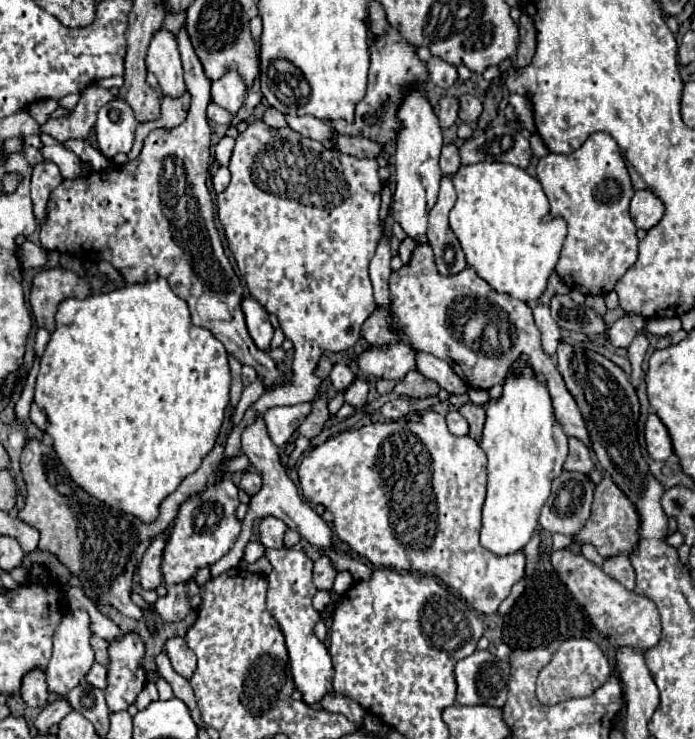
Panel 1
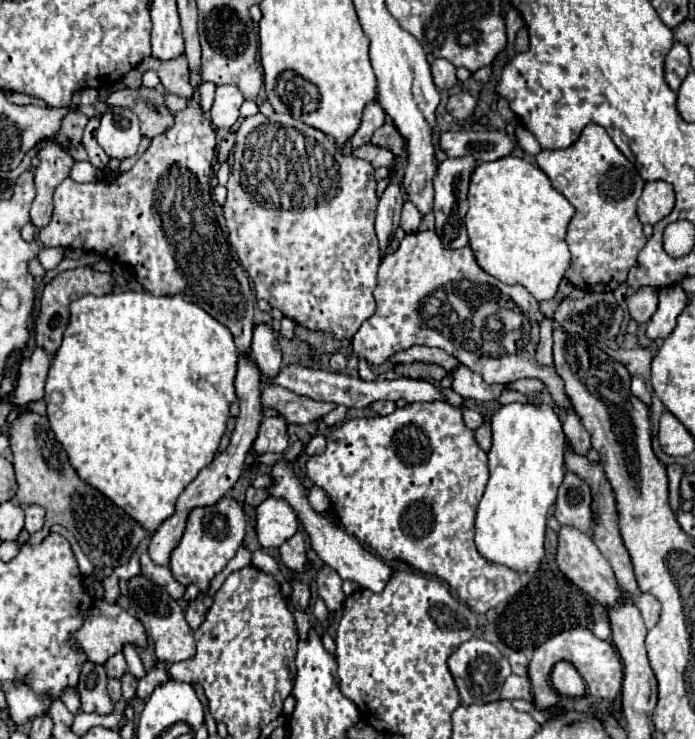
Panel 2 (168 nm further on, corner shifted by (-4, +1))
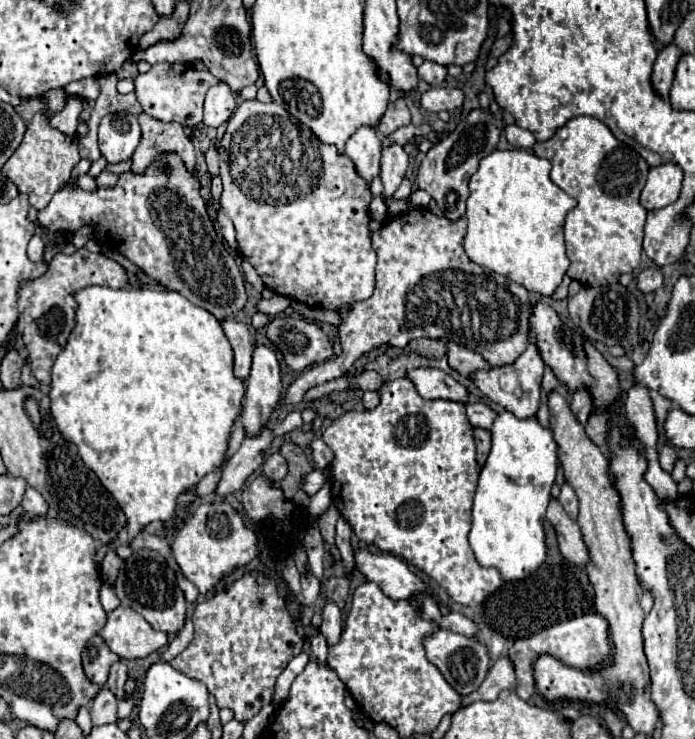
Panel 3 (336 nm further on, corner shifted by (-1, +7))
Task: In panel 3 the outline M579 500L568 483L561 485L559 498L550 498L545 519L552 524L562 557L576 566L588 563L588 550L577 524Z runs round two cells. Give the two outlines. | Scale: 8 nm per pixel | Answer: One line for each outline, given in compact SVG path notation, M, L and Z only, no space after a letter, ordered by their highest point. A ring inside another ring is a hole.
M564 483L561 485L559 499L566 514L568 514L570 518L577 519L579 513L579 500L570 484Z
M550 498L545 519L552 524L562 557L576 566L588 563L588 550L582 540L582 532L577 519L570 518L559 498Z

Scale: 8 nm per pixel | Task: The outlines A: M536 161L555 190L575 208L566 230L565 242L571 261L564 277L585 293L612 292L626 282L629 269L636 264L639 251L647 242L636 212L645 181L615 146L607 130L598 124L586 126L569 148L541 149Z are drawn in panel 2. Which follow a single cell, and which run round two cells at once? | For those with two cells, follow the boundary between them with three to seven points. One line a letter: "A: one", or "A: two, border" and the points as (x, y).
A: one

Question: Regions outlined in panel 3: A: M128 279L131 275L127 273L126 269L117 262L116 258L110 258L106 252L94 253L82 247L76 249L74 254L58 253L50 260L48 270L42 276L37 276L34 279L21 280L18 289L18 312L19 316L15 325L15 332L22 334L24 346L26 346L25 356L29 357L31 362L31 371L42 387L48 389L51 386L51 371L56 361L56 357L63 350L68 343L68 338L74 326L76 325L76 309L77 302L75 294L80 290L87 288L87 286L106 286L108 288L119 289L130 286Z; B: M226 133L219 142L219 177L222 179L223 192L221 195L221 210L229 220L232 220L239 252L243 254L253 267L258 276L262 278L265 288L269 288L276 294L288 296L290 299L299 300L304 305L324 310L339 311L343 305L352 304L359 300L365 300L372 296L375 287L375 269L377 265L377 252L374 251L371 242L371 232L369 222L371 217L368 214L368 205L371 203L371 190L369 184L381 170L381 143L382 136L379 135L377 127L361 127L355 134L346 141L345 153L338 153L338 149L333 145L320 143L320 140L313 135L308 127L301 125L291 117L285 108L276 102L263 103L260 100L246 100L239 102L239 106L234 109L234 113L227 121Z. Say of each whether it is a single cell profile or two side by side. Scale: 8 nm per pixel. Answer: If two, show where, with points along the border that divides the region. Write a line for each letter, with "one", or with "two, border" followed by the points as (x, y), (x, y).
A: one
B: two, border (345, 152), (345, 155), (352, 162), (355, 171), (368, 185)

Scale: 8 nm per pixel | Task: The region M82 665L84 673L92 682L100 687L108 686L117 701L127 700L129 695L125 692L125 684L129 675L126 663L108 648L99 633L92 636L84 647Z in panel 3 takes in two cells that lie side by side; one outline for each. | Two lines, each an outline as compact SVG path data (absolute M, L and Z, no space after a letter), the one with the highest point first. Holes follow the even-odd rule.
M96 634L92 636L82 652L82 665L84 673L95 684L100 687L106 685L110 667L117 661L121 661L120 656L112 652L103 636Z
M124 660L117 661L110 667L108 681L106 686L110 689L110 692L116 696L117 701L127 700L128 693L125 692L125 684L129 679L128 668Z

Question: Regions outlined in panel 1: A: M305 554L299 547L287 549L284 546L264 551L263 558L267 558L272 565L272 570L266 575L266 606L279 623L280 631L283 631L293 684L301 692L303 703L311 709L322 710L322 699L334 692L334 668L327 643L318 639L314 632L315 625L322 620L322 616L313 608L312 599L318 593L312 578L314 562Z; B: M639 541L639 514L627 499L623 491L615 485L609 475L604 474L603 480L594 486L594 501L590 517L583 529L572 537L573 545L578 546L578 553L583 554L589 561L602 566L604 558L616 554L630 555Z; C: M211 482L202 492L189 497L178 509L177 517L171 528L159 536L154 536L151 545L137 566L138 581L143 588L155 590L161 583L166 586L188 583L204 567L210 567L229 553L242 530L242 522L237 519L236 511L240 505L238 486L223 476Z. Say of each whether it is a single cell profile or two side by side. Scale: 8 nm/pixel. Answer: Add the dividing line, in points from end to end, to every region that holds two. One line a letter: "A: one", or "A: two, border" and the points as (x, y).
A: one
B: two, border (578, 546), (581, 543), (589, 542), (603, 558)
C: two, border (170, 528), (162, 551), (160, 564), (163, 582)

